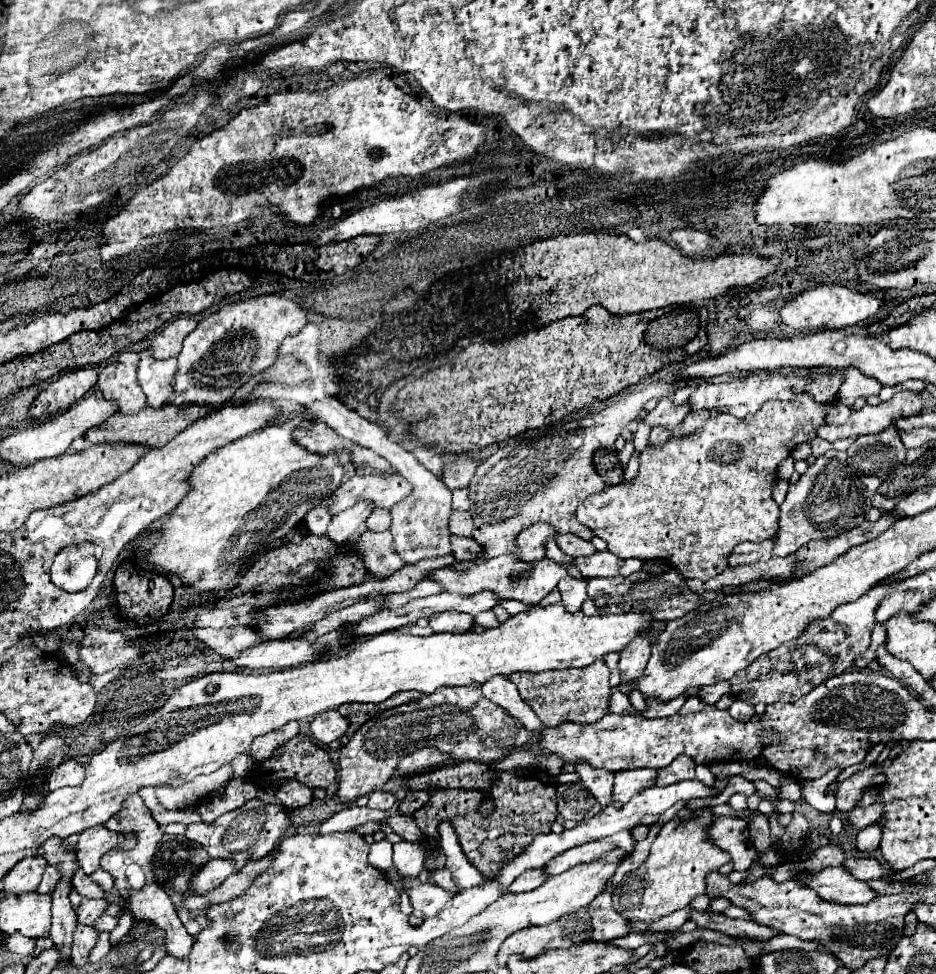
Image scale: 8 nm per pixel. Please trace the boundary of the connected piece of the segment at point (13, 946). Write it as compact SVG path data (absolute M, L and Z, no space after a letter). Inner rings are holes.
M11 935L7 937L7 951L19 953L19 955L31 955L35 949L35 939L23 937L23 935Z

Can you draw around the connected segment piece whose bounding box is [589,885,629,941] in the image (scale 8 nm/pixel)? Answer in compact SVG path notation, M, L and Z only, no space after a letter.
M611 885L589 905L591 923L593 923L593 939L609 941L625 935L629 929L627 919L623 919L611 905Z

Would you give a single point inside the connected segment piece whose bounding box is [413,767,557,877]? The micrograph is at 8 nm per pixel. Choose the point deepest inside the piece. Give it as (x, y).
(528, 808)

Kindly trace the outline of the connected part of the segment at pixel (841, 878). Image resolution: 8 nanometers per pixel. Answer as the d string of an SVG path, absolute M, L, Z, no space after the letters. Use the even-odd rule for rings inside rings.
M827 867L817 873L803 875L805 887L811 887L821 899L849 905L849 903L869 903L877 897L877 891L869 889L865 881L851 879L843 867Z

